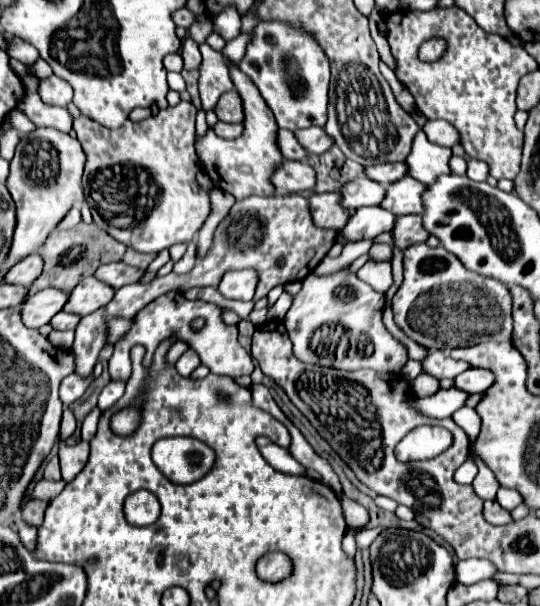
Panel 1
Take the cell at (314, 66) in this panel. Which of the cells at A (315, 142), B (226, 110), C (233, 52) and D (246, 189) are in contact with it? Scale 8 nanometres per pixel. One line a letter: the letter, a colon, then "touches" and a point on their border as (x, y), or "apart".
A: touches (309, 127)
B: apart
C: touches (245, 50)
D: touches (260, 93)

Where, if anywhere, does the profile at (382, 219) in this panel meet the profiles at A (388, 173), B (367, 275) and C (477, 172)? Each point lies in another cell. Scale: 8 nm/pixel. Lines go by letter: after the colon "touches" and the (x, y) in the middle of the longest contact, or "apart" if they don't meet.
A: apart
B: apart
C: apart

